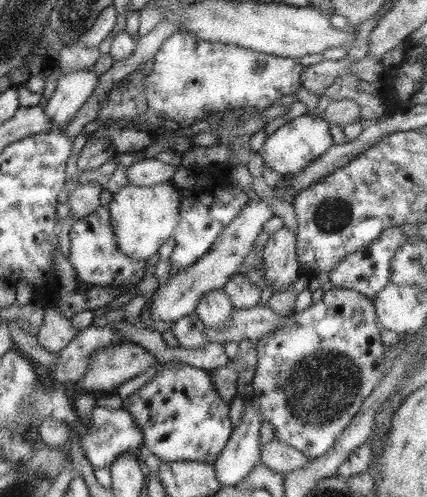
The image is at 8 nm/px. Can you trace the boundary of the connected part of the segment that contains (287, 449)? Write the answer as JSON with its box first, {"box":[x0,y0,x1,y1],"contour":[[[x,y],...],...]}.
{"box":[261,437,312,478],"contour":[[[277,437],[262,445],[261,463],[284,478],[291,471],[306,467],[312,460],[305,453],[282,443]]]}

